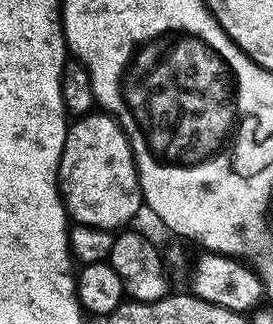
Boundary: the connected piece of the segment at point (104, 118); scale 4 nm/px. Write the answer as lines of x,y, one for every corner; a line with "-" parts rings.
92,111
76,116
67,126
65,147
59,164
59,193
67,206
70,220
75,225
87,225
96,231
102,229
122,230
144,208
143,192
139,186
139,168
131,144
119,122
110,113

